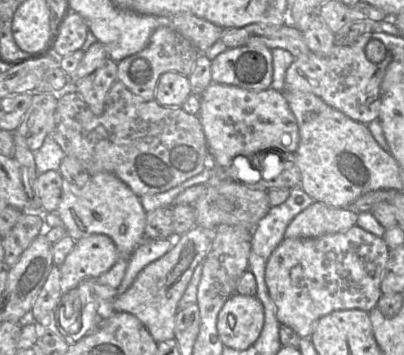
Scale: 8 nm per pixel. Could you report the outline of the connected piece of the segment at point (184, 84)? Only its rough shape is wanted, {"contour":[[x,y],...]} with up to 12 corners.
{"contour":[[169,71],[159,77],[155,101],[181,107],[189,77]]}

